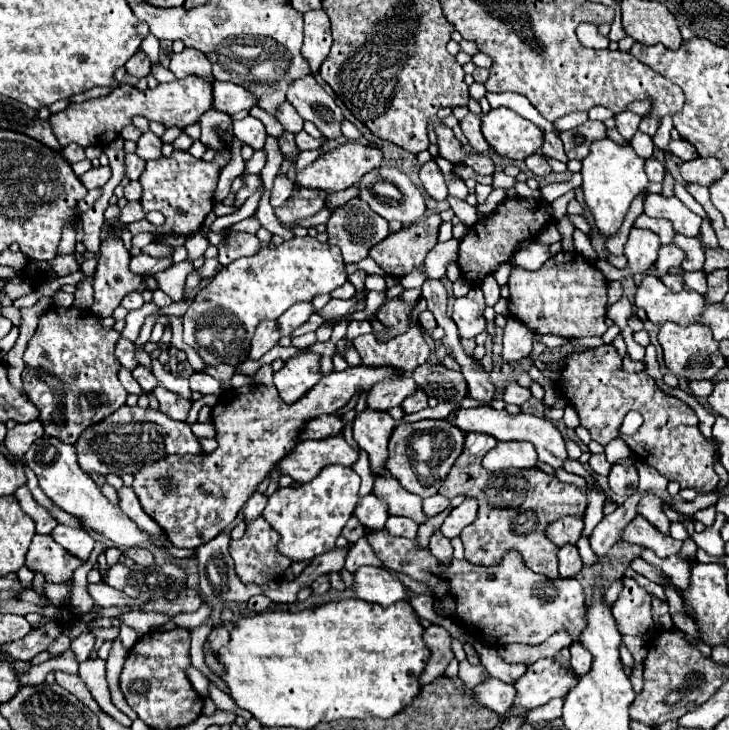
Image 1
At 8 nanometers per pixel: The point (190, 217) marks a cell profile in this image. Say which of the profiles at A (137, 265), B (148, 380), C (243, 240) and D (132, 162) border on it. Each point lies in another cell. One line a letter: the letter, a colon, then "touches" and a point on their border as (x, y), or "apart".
A: apart
B: apart
C: apart
D: touches (142, 170)

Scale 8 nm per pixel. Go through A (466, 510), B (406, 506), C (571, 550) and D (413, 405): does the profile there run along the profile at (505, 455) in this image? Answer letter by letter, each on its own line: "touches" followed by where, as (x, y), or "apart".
A: apart
B: apart
C: apart
D: apart

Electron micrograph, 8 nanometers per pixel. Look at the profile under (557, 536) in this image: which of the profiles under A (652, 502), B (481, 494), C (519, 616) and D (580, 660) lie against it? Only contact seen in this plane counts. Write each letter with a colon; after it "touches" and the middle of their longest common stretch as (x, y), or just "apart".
A: apart
B: touches (555, 521)
C: apart
D: apart

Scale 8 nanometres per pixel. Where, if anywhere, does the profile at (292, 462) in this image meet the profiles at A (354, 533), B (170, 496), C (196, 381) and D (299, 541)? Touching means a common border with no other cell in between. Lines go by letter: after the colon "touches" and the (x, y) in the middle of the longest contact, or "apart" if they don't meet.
A: apart
B: touches (286, 454)
C: apart
D: touches (325, 467)

